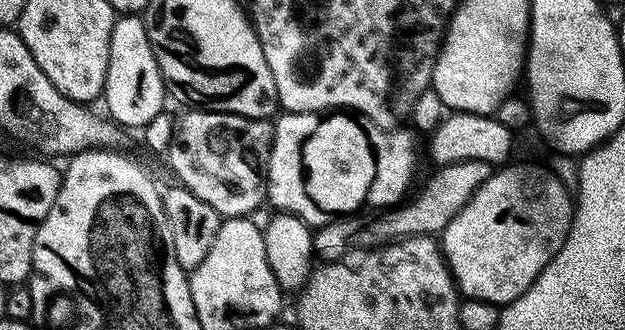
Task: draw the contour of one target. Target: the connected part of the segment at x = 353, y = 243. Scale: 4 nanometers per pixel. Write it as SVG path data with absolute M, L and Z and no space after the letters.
M454 161L451 165L440 165L433 170L435 173L427 179L422 185L422 190L418 194L415 192L407 205L402 205L399 209L390 209L387 213L378 213L375 217L358 217L359 215L338 215L325 225L325 223L317 226L314 233L314 256L322 263L338 263L343 260L342 257L349 249L366 249L371 247L381 247L391 244L403 237L424 237L427 235L441 234L443 229L448 227L448 223L452 223L452 219L459 213L468 203L468 199L472 199L472 195L476 195L476 191L480 191L480 187L489 179L492 166L486 161Z

